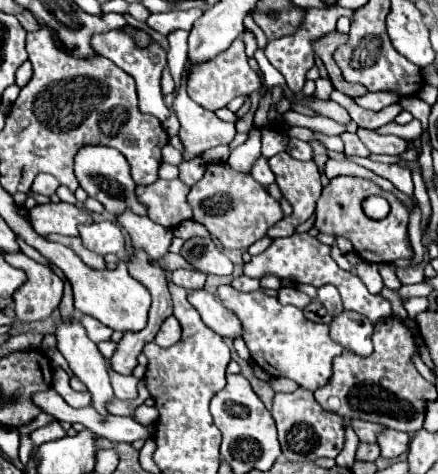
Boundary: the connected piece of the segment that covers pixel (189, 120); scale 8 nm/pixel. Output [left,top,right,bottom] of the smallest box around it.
[171,60,235,160]

